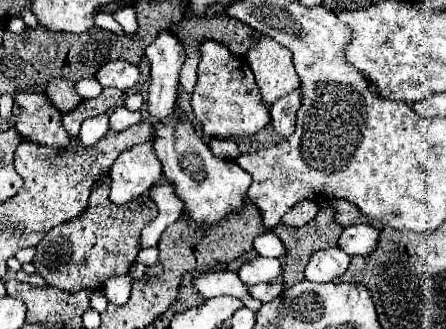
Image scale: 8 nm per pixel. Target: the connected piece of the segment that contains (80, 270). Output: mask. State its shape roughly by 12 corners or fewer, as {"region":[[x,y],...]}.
{"region":[[109,174],[87,210],[37,244],[49,286],[101,290],[127,274],[157,216],[149,190],[123,206]]}

